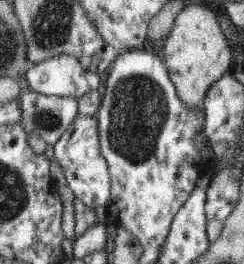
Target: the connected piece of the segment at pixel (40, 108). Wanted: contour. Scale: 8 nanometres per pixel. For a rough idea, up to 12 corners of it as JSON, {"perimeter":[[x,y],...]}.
{"perimeter":[[21,90],[19,123],[50,145],[78,117],[78,99]]}

